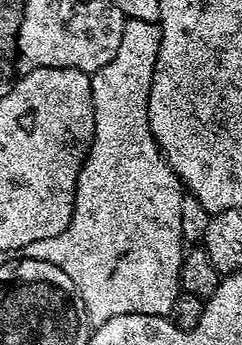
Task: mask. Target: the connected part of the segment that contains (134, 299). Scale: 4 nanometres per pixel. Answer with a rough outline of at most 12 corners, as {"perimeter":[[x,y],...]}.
{"perimeter":[[159,23],[92,75],[58,265],[93,328],[171,316],[185,192],[148,124]]}

